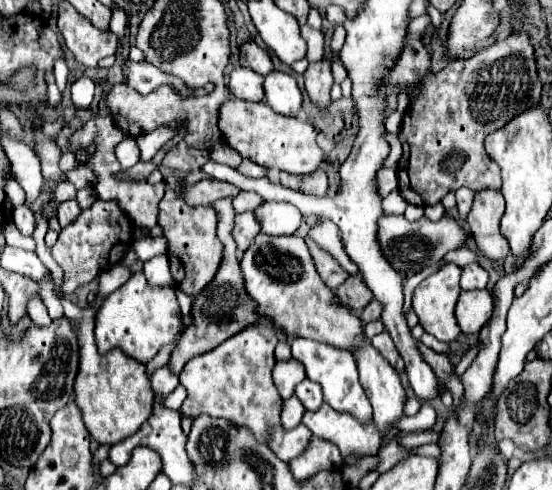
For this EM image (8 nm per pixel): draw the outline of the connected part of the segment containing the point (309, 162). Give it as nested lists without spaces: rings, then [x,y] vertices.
[[[228,100],[220,108],[218,128],[228,140],[228,146],[238,150],[242,158],[248,158],[266,168],[276,168],[288,174],[312,174],[326,160],[322,148],[316,144],[318,130],[312,124],[276,114],[266,102],[250,104],[240,100]]]

